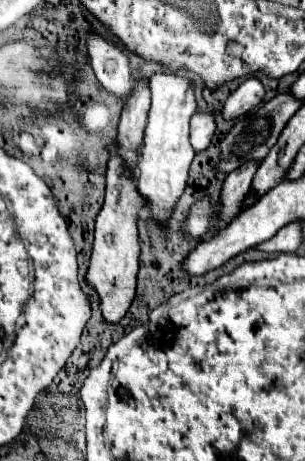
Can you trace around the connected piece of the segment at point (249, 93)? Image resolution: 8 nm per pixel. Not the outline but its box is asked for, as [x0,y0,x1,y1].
[223,77,265,119]

